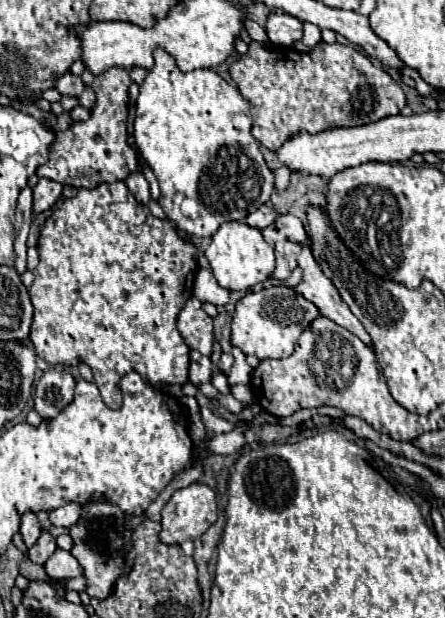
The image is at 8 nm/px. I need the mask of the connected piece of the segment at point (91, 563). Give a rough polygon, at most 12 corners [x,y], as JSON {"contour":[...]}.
{"contour":[[89,522],[70,527],[72,555],[84,567],[86,593],[98,601],[122,571],[122,557],[98,555],[84,541]]}

